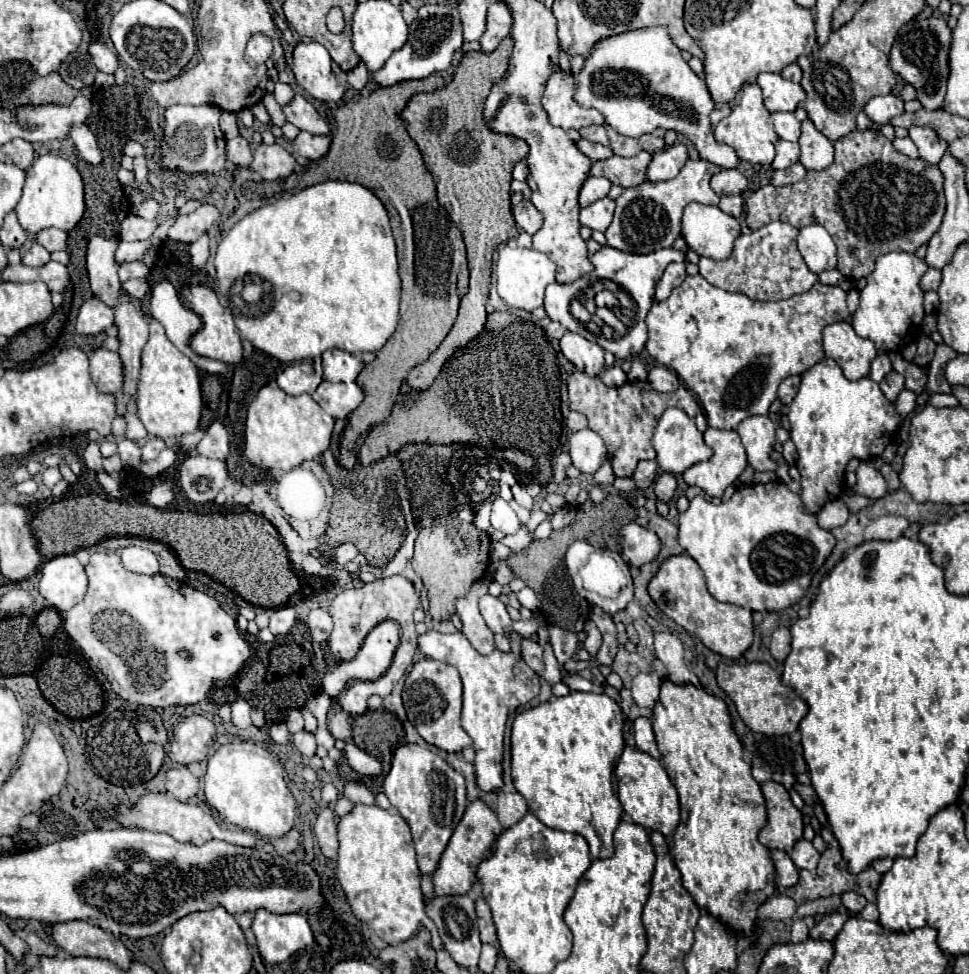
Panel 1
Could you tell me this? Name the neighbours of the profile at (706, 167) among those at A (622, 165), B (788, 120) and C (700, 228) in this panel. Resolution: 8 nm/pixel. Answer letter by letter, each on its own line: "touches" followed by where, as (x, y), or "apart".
A: touches (636, 184)
B: apart
C: touches (688, 204)

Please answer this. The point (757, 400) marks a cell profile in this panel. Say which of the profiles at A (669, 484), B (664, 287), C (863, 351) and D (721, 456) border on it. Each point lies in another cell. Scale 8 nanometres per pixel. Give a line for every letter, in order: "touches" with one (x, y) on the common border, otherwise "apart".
A: apart
B: touches (671, 291)
C: touches (823, 329)
D: touches (720, 428)

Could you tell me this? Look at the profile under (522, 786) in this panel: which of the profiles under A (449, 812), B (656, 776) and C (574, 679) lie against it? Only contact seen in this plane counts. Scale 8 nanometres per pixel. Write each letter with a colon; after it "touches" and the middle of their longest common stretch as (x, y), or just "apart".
A: apart
B: touches (616, 783)
C: touches (587, 691)

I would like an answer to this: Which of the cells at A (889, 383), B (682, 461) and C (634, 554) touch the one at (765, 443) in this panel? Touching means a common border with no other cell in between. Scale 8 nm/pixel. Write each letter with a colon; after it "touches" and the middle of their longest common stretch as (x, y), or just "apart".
A: apart
B: apart
C: apart

